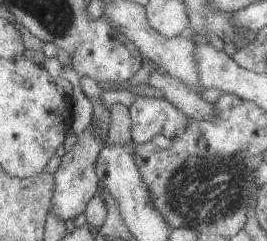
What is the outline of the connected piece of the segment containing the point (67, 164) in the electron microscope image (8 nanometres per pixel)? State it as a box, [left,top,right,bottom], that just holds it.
[50,123,106,221]

